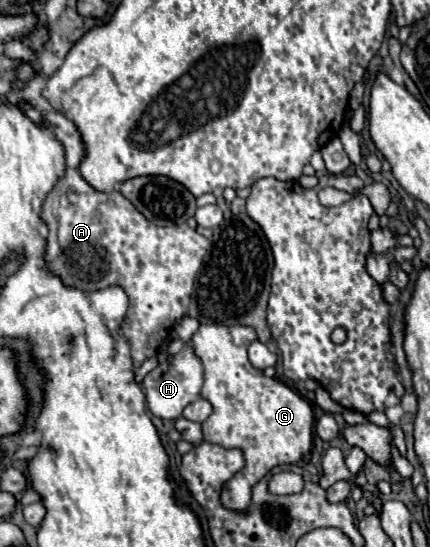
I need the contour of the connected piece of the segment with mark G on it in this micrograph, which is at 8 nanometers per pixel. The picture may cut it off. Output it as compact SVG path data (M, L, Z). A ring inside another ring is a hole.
M200 325L192 335L196 355L204 363L202 397L214 407L212 415L202 423L204 441L218 443L222 447L238 447L244 451L246 465L236 473L222 489L222 503L228 509L246 509L250 503L250 489L258 479L268 475L276 465L298 463L312 447L314 415L310 403L296 391L270 379L262 369L256 369L248 361L248 345L256 339L256 331L244 325ZM230 385L250 385L246 391L234 391Z

